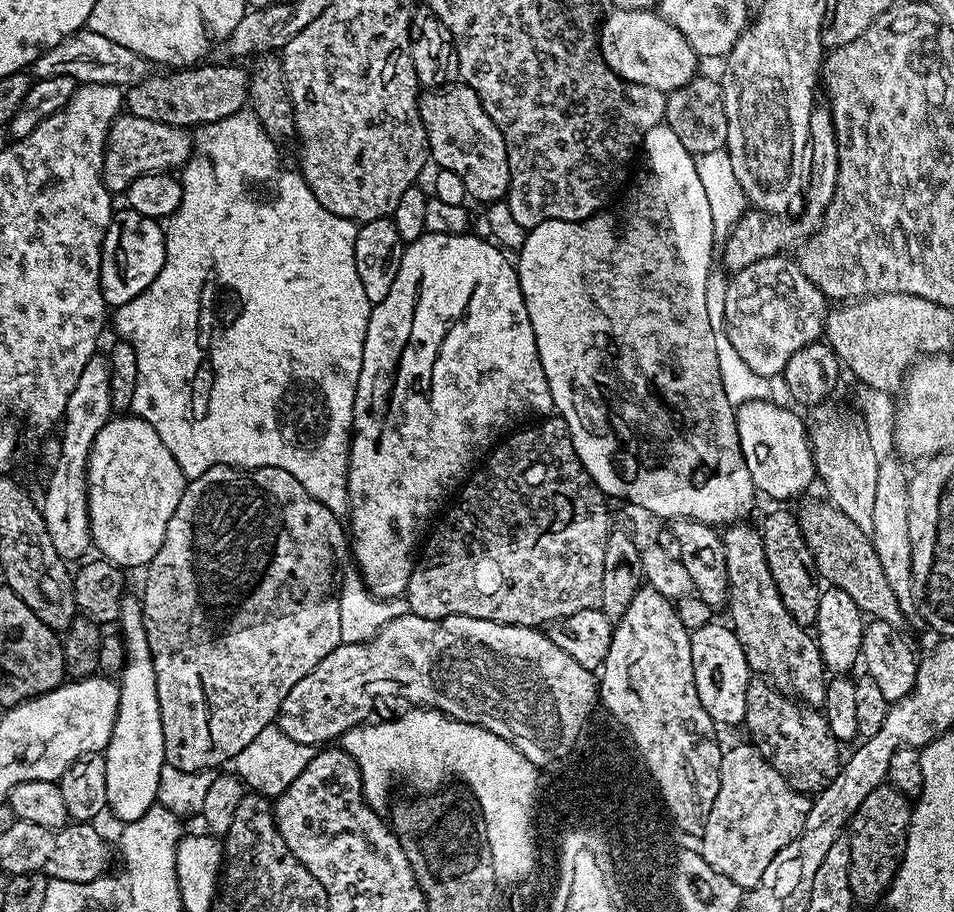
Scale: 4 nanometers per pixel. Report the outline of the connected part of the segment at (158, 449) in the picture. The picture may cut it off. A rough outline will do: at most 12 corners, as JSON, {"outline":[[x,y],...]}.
{"outline":[[109,418],[88,529],[121,569],[158,554],[186,478],[158,430]]}

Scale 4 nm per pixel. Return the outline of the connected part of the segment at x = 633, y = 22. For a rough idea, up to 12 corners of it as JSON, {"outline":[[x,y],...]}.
{"outline":[[612,8],[600,53],[665,94],[698,74],[696,51],[656,10]]}

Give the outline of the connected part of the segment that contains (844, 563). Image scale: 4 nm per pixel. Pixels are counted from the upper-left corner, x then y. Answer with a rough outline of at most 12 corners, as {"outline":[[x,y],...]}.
{"outline":[[832,503],[798,512],[819,579],[871,619],[904,611],[869,533]]}

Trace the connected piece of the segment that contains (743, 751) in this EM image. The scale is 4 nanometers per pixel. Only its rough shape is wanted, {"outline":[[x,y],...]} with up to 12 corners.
{"outline":[[751,742],[721,755],[698,851],[747,890],[812,800]]}

